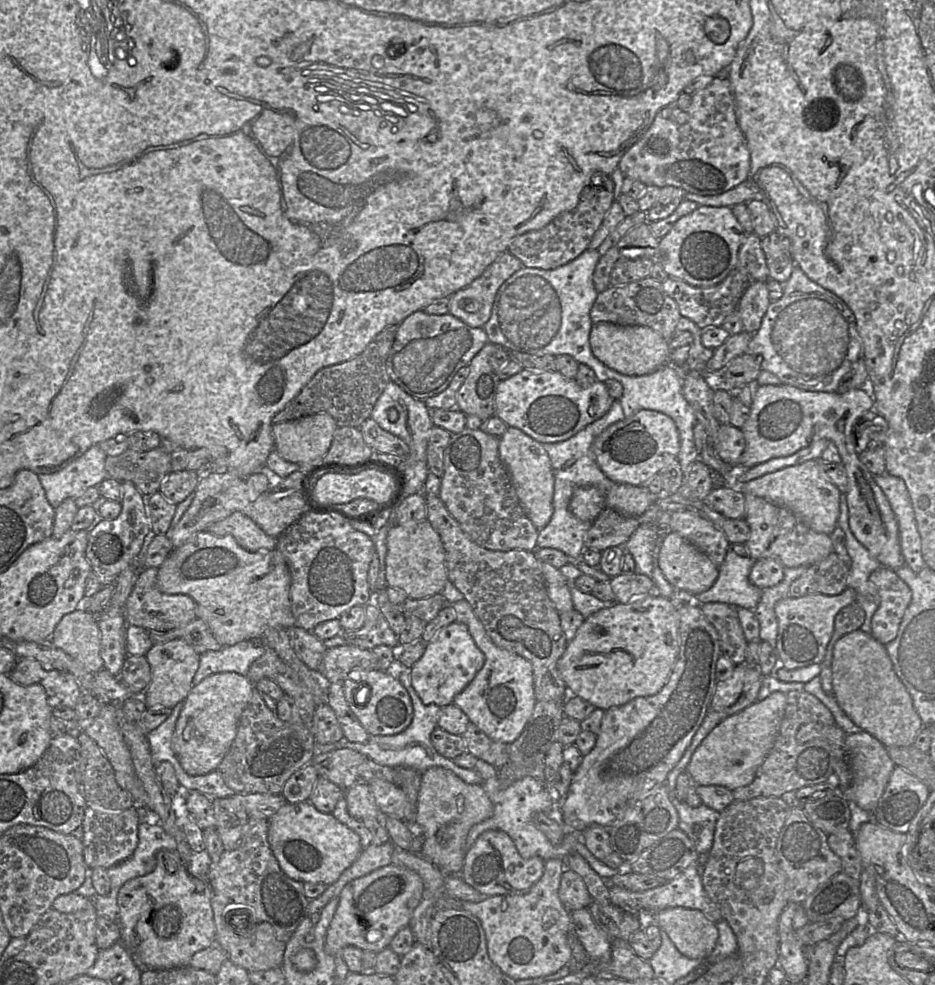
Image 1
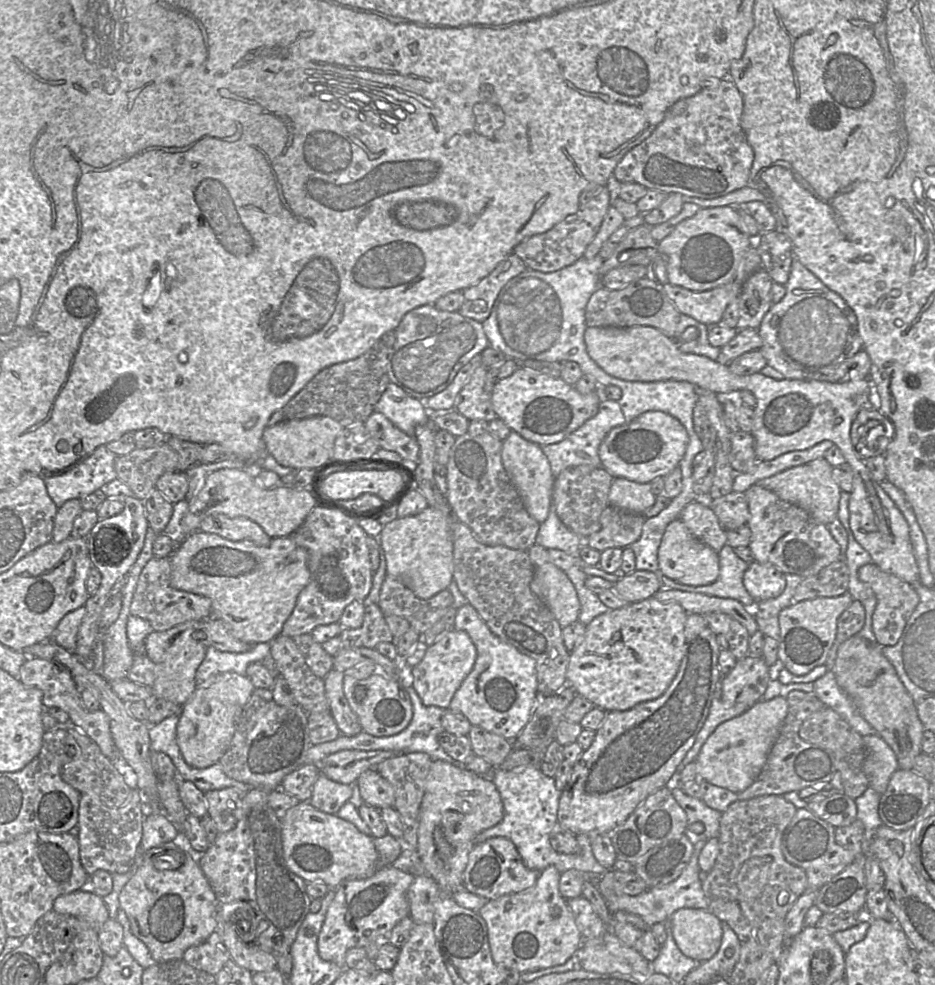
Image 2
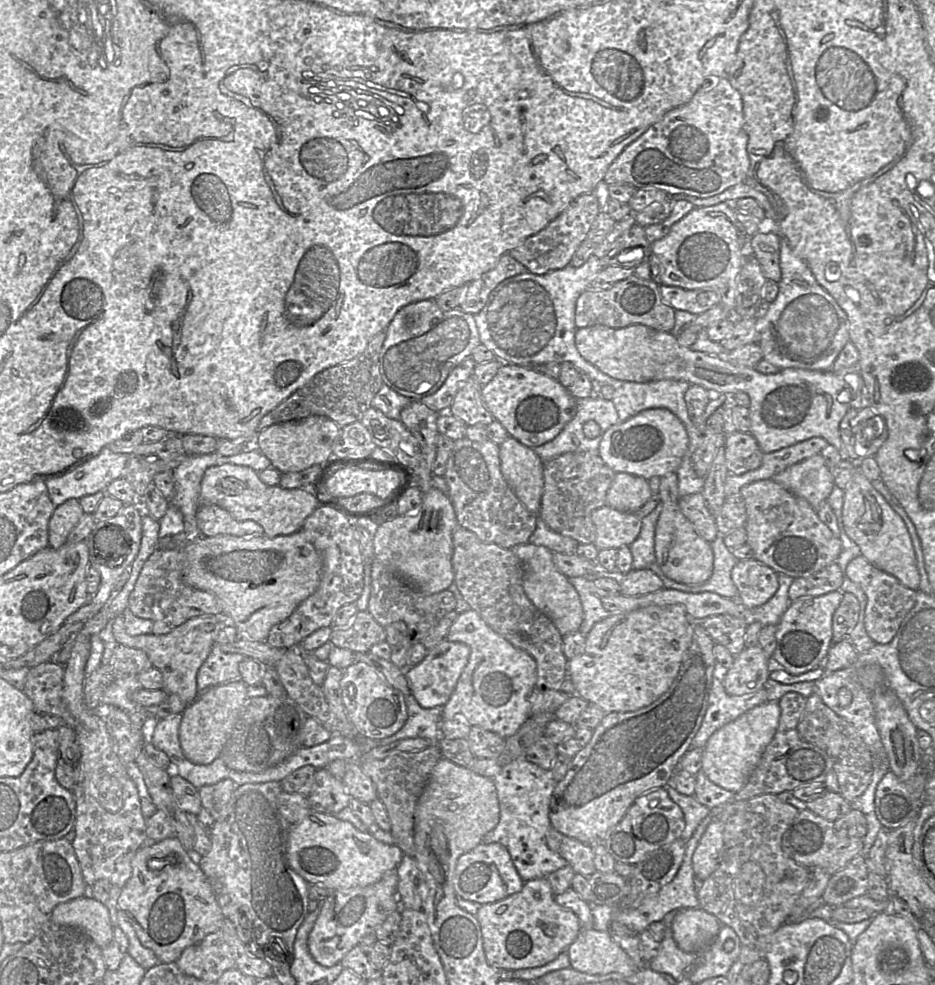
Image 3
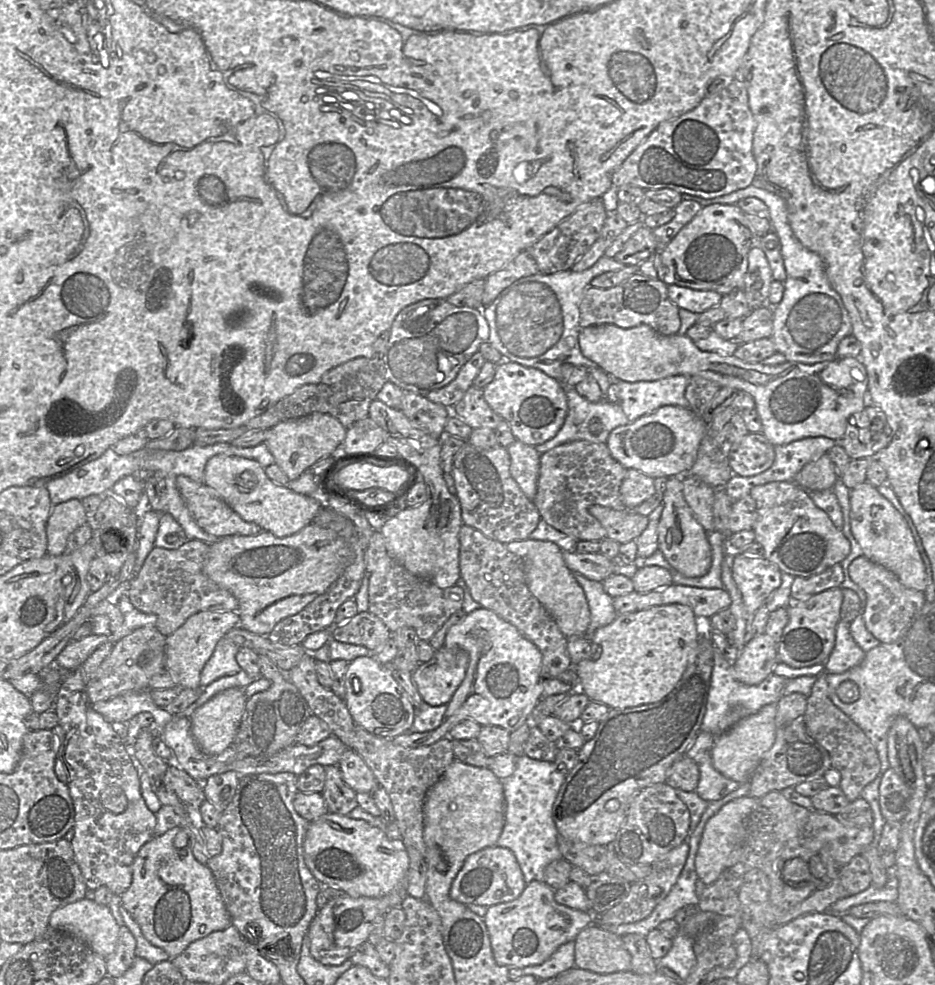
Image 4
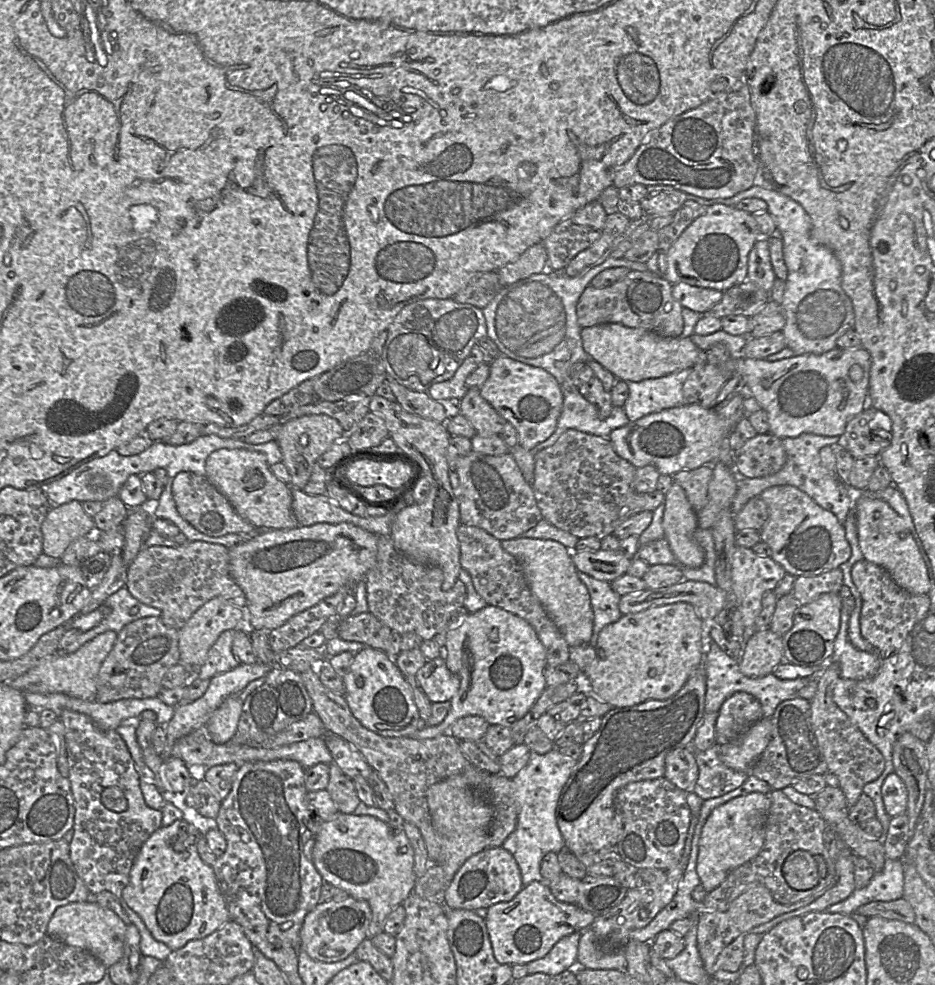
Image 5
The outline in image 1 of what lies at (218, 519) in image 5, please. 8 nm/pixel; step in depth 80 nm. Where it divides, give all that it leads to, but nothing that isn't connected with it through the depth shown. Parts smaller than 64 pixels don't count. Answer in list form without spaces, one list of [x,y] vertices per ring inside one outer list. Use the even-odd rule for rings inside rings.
[[[239,511],[209,524],[206,530],[216,536],[231,535],[241,547],[251,552],[271,551],[277,547],[277,538],[267,535],[251,518]]]

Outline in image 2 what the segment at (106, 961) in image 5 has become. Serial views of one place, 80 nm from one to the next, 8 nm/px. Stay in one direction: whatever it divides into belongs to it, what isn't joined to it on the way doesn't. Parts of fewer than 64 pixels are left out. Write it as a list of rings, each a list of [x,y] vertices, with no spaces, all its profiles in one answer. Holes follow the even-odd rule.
[[[80,890],[58,896],[54,900],[52,911],[85,921],[96,932],[99,932],[109,919],[108,909],[103,899],[94,893],[86,893]]]

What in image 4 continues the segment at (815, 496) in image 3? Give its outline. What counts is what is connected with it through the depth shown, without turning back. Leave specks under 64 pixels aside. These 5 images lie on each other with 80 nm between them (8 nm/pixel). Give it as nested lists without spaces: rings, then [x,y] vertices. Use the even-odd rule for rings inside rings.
[[[827,453],[806,464],[793,482],[806,491],[822,491],[833,488],[837,480],[833,463]]]

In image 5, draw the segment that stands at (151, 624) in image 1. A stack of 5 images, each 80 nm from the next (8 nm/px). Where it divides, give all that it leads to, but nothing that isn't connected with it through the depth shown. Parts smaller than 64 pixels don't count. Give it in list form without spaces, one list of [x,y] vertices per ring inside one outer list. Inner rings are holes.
[[[188,541],[178,547],[143,547],[128,567],[125,587],[140,603],[159,609],[162,622],[177,630],[212,598],[222,597],[238,607],[247,604],[229,572],[229,548],[204,541]]]

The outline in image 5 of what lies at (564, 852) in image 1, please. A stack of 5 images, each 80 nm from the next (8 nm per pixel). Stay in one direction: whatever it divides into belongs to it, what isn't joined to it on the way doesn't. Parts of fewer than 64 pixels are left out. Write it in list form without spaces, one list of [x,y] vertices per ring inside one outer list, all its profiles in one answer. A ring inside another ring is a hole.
[[[558,747],[543,755],[531,751],[527,765],[511,779],[518,803],[518,820],[515,830],[502,847],[515,858],[524,886],[533,881],[545,882],[540,870],[543,857],[549,852],[558,854],[565,848],[556,820],[556,808],[561,791],[576,764],[577,760],[562,754]]]

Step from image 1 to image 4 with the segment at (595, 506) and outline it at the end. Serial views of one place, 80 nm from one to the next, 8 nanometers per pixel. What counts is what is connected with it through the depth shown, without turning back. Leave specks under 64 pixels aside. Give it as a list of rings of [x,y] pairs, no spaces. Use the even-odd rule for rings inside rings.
[[[577,440],[558,445],[540,457],[540,471],[534,503],[541,518],[556,530],[585,541],[602,541],[606,530],[594,518],[589,508],[593,505],[625,510],[620,487],[627,469],[610,453],[606,443]]]

